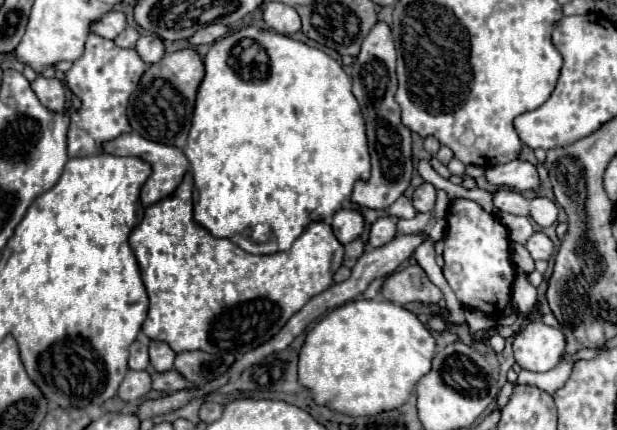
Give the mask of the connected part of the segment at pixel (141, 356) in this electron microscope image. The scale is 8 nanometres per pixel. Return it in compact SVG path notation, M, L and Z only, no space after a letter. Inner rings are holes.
M137 339L131 345L131 355L129 355L129 369L135 371L143 371L149 367L149 353L147 353L147 341L145 339Z

